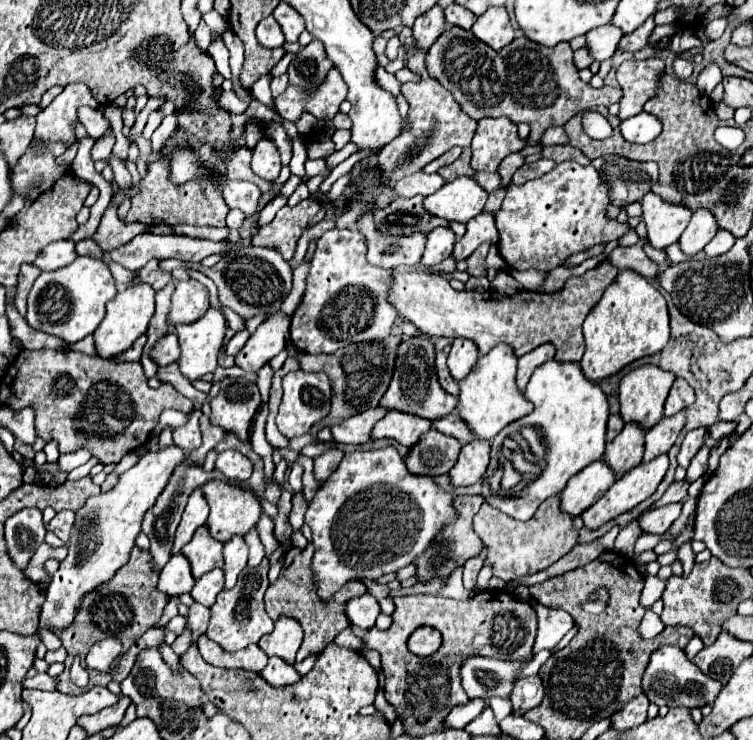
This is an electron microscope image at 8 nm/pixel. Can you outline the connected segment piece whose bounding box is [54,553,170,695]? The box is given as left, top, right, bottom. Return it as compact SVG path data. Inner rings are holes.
M132 553L128 563L124 567L120 567L120 571L116 571L116 575L108 581L102 583L96 591L88 593L82 601L82 609L76 615L74 623L68 629L62 631L54 631L60 639L64 649L68 651L68 659L64 661L66 669L64 673L58 677L58 691L68 693L68 695L80 695L82 691L78 691L78 687L70 681L70 668L76 655L86 655L88 649L102 639L108 637L118 637L122 641L122 653L126 653L126 649L132 647L132 643L150 627L154 627L162 613L164 607L168 603L168 595L164 595L162 591L156 591L156 583L158 583L158 573L150 571L150 567L144 563L144 559L138 553ZM88 605L94 611L88 611Z

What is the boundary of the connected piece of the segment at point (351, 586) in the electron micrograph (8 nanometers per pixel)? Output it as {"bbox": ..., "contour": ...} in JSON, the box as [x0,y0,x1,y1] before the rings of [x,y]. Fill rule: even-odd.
{"bbox":[264,543,366,661],"contour":[[[308,543],[304,549],[298,549],[298,547],[290,547],[284,555],[284,567],[282,567],[282,573],[278,577],[278,583],[270,585],[266,595],[264,595],[264,603],[266,603],[266,611],[268,615],[276,621],[280,615],[290,615],[294,619],[300,621],[302,629],[304,629],[304,641],[302,641],[302,647],[298,649],[298,655],[296,655],[296,661],[302,661],[306,659],[310,653],[320,653],[330,641],[334,641],[334,637],[344,631],[350,621],[346,617],[346,603],[348,599],[352,597],[360,597],[366,593],[366,585],[358,579],[354,581],[348,581],[338,593],[334,599],[330,599],[328,603],[324,603],[318,595],[316,595],[316,589],[312,587],[312,571],[310,571],[310,559],[314,555],[314,547],[312,543]]]}

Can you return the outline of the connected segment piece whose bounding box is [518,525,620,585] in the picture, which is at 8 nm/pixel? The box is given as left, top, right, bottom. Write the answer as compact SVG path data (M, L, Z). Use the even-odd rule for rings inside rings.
M614 525L606 535L598 537L598 539L594 539L590 543L578 543L568 555L564 555L562 559L558 559L552 567L544 569L544 571L540 571L540 573L536 573L532 577L522 577L522 579L518 579L518 583L522 583L522 585L542 583L542 581L546 581L546 579L550 579L554 575L562 575L566 571L572 571L576 567L582 567L582 565L594 561L600 553L614 549L614 539L616 539L618 531L620 531L620 527Z

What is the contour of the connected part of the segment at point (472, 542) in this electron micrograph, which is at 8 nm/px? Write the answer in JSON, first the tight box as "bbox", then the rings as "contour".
{"bbox":[416,495,484,581],"contour":[[[462,495],[462,497],[456,497],[454,499],[454,505],[460,513],[458,521],[456,523],[450,523],[448,527],[444,527],[438,535],[436,535],[436,541],[416,559],[416,565],[418,565],[418,573],[416,577],[420,581],[426,581],[426,579],[432,579],[432,577],[442,577],[446,579],[450,575],[450,571],[458,565],[462,565],[466,559],[474,557],[480,553],[480,547],[482,547],[482,541],[480,537],[474,533],[472,529],[472,519],[476,515],[476,511],[480,509],[480,505],[484,503],[484,497],[482,495]]]}

